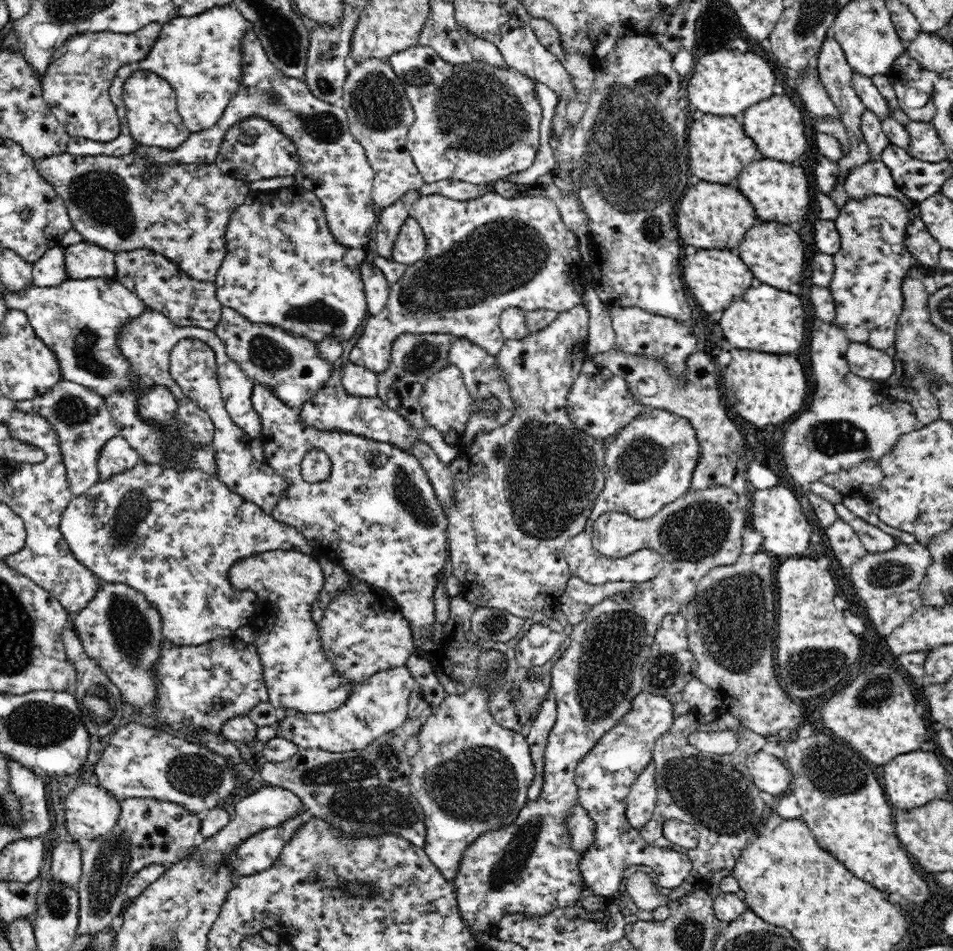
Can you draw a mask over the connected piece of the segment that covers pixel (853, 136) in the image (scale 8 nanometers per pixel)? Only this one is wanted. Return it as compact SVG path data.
M826 36L822 46L819 50L819 54L814 58L813 63L817 68L819 78L823 82L824 88L831 97L833 103L838 107L838 112L840 113L840 120L846 126L846 131L849 135L850 142L850 153L844 155L842 160L838 161L838 167L840 170L838 172L838 183L837 186L829 193L830 199L836 203L836 206L840 209L850 200L848 193L846 193L846 175L850 169L854 167L862 166L866 162L870 162L869 147L867 146L864 135L862 135L862 113L866 110L862 99L856 94L854 87L852 86L852 75L853 70L851 66L847 63L844 51L840 46L840 43L834 38Z

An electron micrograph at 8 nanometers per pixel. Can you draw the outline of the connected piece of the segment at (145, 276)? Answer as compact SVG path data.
M146 248L121 251L115 254L115 280L131 289L144 301L147 308L157 310L167 316L174 324L196 326L206 330L215 330L220 324L222 310L225 308L216 296L215 281L194 280L180 269L176 262L168 261L162 253Z

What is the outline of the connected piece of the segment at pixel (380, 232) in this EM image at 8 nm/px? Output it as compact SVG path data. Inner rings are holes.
M412 190L408 195L402 196L394 204L381 210L376 224L376 254L386 259L393 260L393 248L402 224L409 217L413 202L422 198L420 190Z

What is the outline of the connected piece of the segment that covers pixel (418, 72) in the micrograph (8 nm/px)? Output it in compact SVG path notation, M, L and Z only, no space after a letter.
M420 44L395 52L388 63L403 81L415 112L415 121L407 135L406 149L423 176L424 183L432 184L442 180L460 180L482 186L496 181L508 183L512 175L532 167L536 152L540 150L542 122L542 107L535 95L537 80L507 65L496 68L486 60L473 60L471 64L450 64L434 48Z

